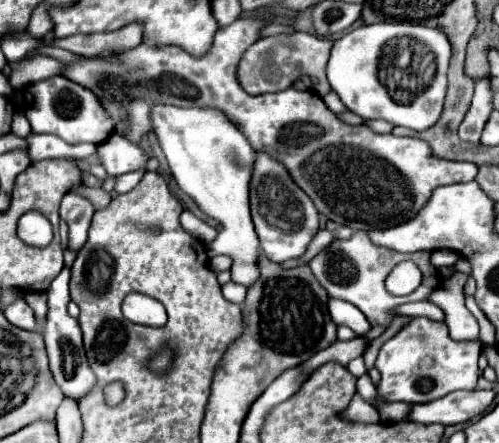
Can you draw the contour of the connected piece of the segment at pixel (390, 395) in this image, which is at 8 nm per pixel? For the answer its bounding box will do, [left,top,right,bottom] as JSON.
[375,318,483,404]

